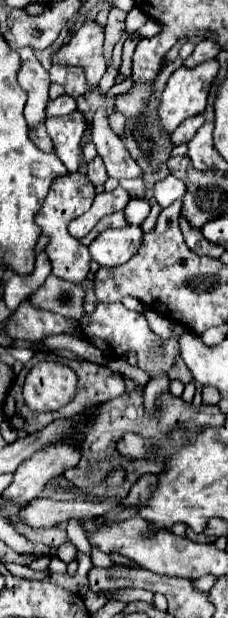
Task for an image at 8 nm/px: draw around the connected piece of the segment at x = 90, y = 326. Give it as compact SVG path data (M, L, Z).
M97 303L95 311L93 313L83 313L83 317L77 321L77 329L81 331L81 335L93 343L97 349L103 351L105 355L105 349L111 351L115 357L123 357L127 355L127 351L135 351L137 353L137 365L149 373L149 377L155 377L155 375L161 375L161 373L169 373L169 369L175 365L175 361L181 357L181 345L179 345L179 337L183 333L187 333L187 327L185 325L179 325L175 321L171 321L171 337L167 339L167 349L165 349L165 355L163 357L151 357L149 355L149 345L153 341L153 335L151 335L151 329L147 325L147 319L143 313L135 313L135 311L129 311L123 307L123 303Z

